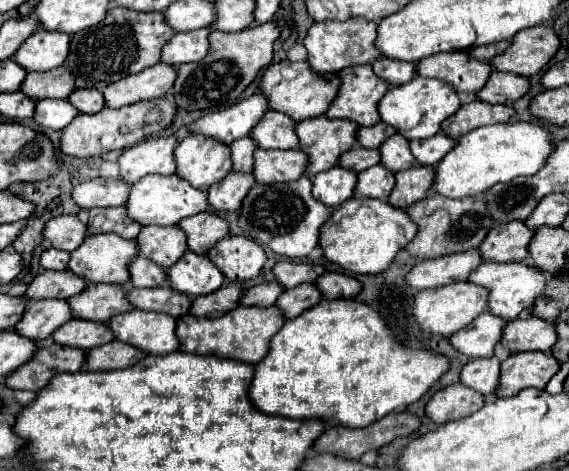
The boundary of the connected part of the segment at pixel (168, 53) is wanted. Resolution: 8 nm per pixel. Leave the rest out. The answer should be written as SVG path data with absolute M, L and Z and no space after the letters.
M210 29L176 33L172 37L172 41L168 41L164 45L160 61L170 63L170 65L182 65L182 63L192 63L192 61L204 59L210 49L208 35L210 35Z

